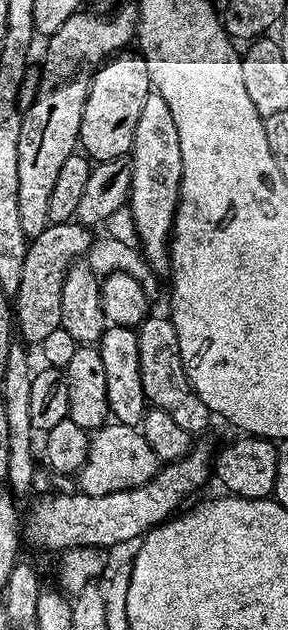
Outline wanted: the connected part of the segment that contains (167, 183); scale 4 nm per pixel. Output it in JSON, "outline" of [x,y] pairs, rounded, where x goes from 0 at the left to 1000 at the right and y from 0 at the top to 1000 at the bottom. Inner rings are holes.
{"outline":[[[521,148],[483,178],[483,198],[469,198],[469,224],[455,241],[455,290],[444,330],[469,344],[483,397],[549,433],[594,424],[590,398],[601,346],[615,343],[615,317],[628,313],[628,238],[622,205],[608,205],[608,186],[580,173],[580,160]]]}

